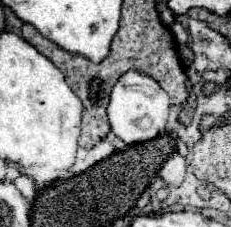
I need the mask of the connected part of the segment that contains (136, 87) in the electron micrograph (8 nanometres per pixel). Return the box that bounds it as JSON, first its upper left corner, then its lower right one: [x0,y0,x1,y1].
[107,71,169,145]

